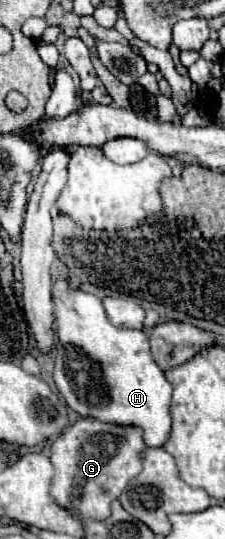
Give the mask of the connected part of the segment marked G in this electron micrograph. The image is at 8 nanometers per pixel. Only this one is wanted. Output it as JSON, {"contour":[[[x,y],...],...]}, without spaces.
{"contour":[[[92,417],[78,419],[72,427],[68,427],[50,447],[50,461],[54,465],[54,479],[50,485],[50,495],[68,513],[76,515],[82,523],[92,521],[106,521],[110,517],[110,503],[120,497],[120,493],[126,489],[128,481],[134,479],[140,469],[140,453],[146,449],[142,441],[142,431],[138,427],[120,427],[96,421]]]}

